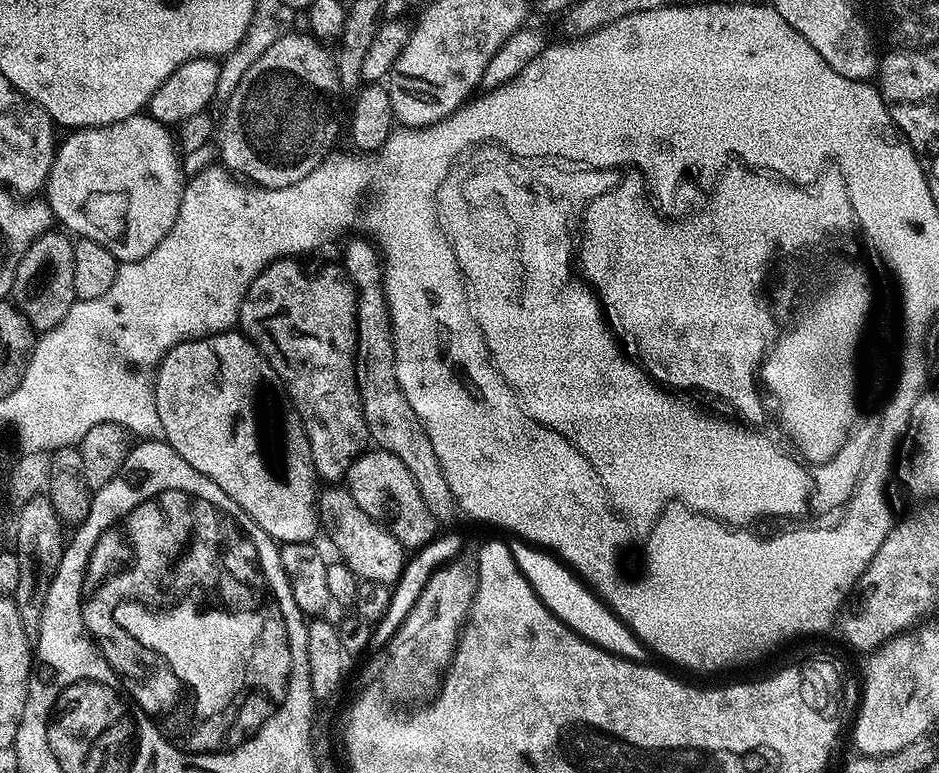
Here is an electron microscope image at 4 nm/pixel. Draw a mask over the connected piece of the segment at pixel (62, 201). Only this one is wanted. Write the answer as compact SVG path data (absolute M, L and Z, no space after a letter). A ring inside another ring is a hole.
M137 114L101 128L73 131L68 141L56 149L56 157L48 175L46 203L53 217L65 224L77 237L105 244L117 262L141 260L166 238L182 202L186 176L181 171L178 144L169 125L159 124L153 116Z

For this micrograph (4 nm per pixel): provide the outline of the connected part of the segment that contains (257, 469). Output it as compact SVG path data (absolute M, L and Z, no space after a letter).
M229 330L226 332L215 332L213 336L199 336L196 340L181 340L160 360L160 366L156 370L156 405L158 406L158 419L162 422L164 431L163 439L194 470L198 470L205 481L213 480L219 491L231 503L235 504L245 516L254 518L262 530L273 541L280 544L289 544L290 542L302 542L303 540L311 541L312 535L318 532L318 513L316 511L316 497L318 495L318 477L316 468L312 464L312 455L310 454L310 442L304 429L304 423L300 420L300 415L296 412L296 407L288 399L287 392L281 384L278 374L270 366L270 362L265 358L260 349L239 330Z

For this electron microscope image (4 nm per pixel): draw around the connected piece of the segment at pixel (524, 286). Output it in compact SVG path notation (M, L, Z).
M480 149L480 156L472 156L472 160L468 160L468 164L464 164L464 168L460 168L460 172L456 172L456 176L452 176L452 180L447 181L448 184L442 185L436 195L436 217L440 223L440 229L444 231L444 237L448 239L450 246L454 250L456 267L460 269L460 272L464 276L464 290L468 294L468 305L478 322L478 326L482 330L484 341L488 347L488 353L492 356L493 364L495 364L498 371L502 374L502 378L506 378L506 382L515 390L516 396L520 400L520 405L526 410L526 414L530 418L534 418L538 422L552 424L552 428L560 428L560 432L568 432L568 436L572 436L572 440L576 440L576 444L580 444L580 448L584 448L584 452L588 452L588 456L592 456L592 464L596 464L596 468L600 468L600 476L604 476L604 484L608 484L608 488L612 488L612 496L616 496L615 503L620 504L620 508L624 508L624 512L628 512L628 520L636 523L638 530L647 531L648 526L652 524L652 516L656 516L656 508L660 508L660 504L664 504L664 500L668 500L668 496L678 496L682 503L688 499L688 507L716 512L716 516L728 516L728 520L748 520L748 516L756 516L756 512L800 512L800 508L804 508L804 504L810 498L812 488L812 478L807 468L796 468L796 460L794 457L787 459L786 454L782 454L779 446L772 448L772 444L768 444L768 440L764 437L763 431L753 430L748 426L741 426L731 419L729 419L730 421L715 420L712 416L703 416L702 413L695 412L690 405L683 404L680 400L675 400L675 398L680 398L673 395L671 391L665 390L656 381L651 380L639 364L629 360L624 355L617 337L612 335L612 329L608 327L608 322L604 319L604 310L601 308L600 301L597 300L595 293L583 279L577 278L575 280L572 277L572 268L574 272L574 221L577 219L578 213L583 209L584 205L588 201L593 200L596 193L601 191L602 178L599 174L596 172L559 172L556 168L532 168L525 164L516 164L516 160L508 160L508 156L504 156L504 152L483 152Z

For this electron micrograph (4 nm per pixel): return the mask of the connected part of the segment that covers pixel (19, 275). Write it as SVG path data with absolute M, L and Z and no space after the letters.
M49 230L32 243L22 254L22 262L18 262L18 270L14 274L11 303L27 318L30 326L37 333L49 332L70 310L70 306L76 303L74 294L74 250L73 241L63 231Z

